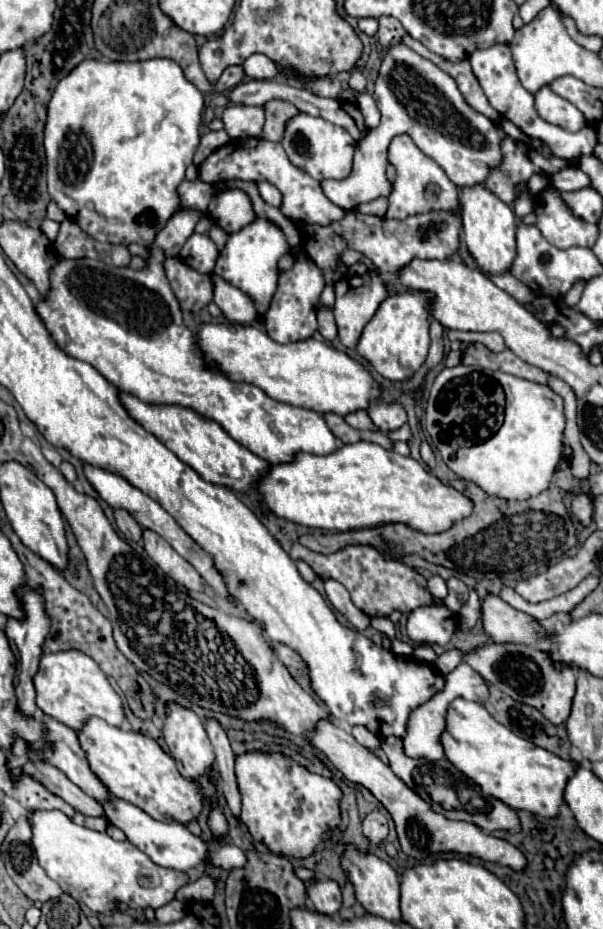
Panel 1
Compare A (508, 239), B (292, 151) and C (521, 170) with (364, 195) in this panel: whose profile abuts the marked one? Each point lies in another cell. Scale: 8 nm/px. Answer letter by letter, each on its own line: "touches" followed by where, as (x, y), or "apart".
A: touches (471, 185)
B: touches (349, 173)
C: touches (500, 160)

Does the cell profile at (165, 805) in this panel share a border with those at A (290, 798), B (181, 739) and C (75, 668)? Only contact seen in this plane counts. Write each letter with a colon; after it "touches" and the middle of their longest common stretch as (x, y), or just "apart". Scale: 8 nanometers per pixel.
A: apart
B: touches (179, 771)
C: touches (102, 719)

